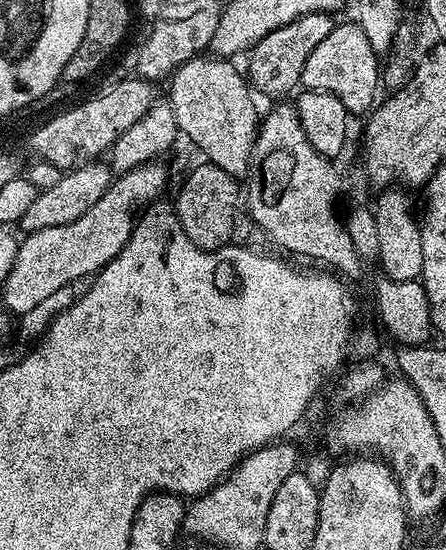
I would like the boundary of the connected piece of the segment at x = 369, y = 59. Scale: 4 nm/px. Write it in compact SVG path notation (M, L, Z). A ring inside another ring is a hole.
M343 20L341 23L340 21L333 26L329 36L310 53L309 60L305 63L301 86L303 90L329 92L333 96L337 96L337 100L341 100L341 104L345 104L348 115L366 115L380 97L380 55L373 52L369 39L365 37L365 32L361 32L361 28L357 28L355 22Z

